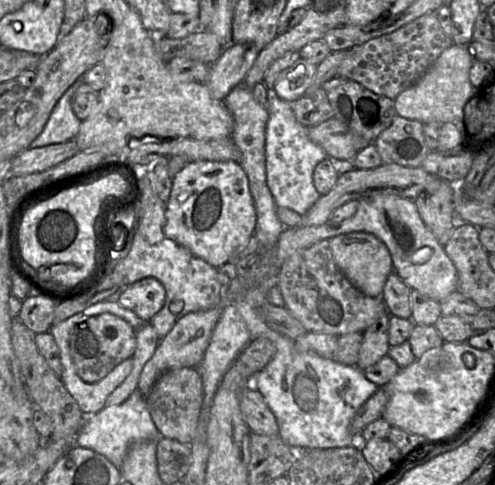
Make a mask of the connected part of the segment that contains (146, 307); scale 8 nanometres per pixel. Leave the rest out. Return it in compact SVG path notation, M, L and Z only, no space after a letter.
M143 278L125 287L119 304L133 311L141 319L150 321L164 306L166 290L156 278Z

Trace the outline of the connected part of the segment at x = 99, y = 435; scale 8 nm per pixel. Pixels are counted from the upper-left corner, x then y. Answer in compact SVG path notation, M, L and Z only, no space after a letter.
M137 389L121 404L103 407L98 413L84 417L76 445L94 450L105 456L116 467L120 467L129 447L142 440L158 440L159 431L155 426L145 401Z

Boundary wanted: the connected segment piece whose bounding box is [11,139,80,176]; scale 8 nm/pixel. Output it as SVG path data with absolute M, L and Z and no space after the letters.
M74 139L60 144L27 148L12 159L11 176L45 171L73 157L79 151Z

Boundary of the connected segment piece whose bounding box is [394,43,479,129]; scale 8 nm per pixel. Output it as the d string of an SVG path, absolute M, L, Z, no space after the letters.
M454 43L445 49L432 66L410 87L402 91L395 99L396 113L404 118L414 119L423 124L460 124L465 129L468 115L466 103L478 90L470 81L470 69L473 64L465 45Z

